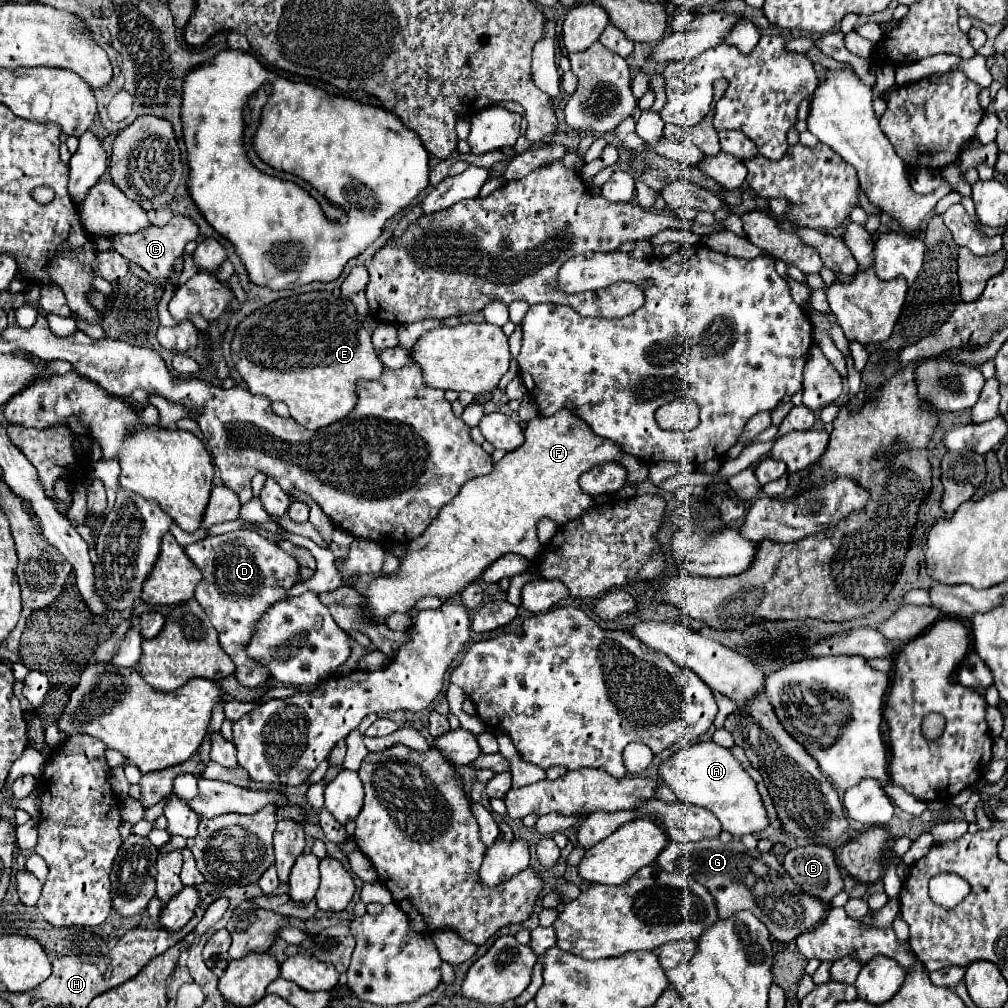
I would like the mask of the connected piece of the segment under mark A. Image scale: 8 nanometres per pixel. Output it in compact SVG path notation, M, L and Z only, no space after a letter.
M713 740L693 744L673 754L659 766L659 778L681 800L711 810L719 818L723 830L731 832L733 836L759 834L769 826L769 816L761 802L757 782L747 774L731 750L715 744Z

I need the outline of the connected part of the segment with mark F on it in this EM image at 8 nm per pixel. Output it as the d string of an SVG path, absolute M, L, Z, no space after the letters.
M563 410L555 416L537 416L525 428L525 444L515 452L503 456L501 462L495 464L495 470L485 476L477 476L469 480L461 492L443 508L441 516L415 540L409 542L407 554L401 562L401 572L397 576L385 576L371 582L367 590L367 614L371 618L385 622L391 612L411 612L415 602L427 594L433 594L441 600L451 600L457 592L461 592L469 582L477 580L477 576L493 564L503 554L515 552L525 556L527 560L535 560L539 552L537 540L537 520L551 518L557 524L565 524L567 520L575 520L581 516L593 502L587 502L585 492L579 488L579 474L589 468L605 462L617 462L623 450L611 440L603 440L591 432L575 414Z

